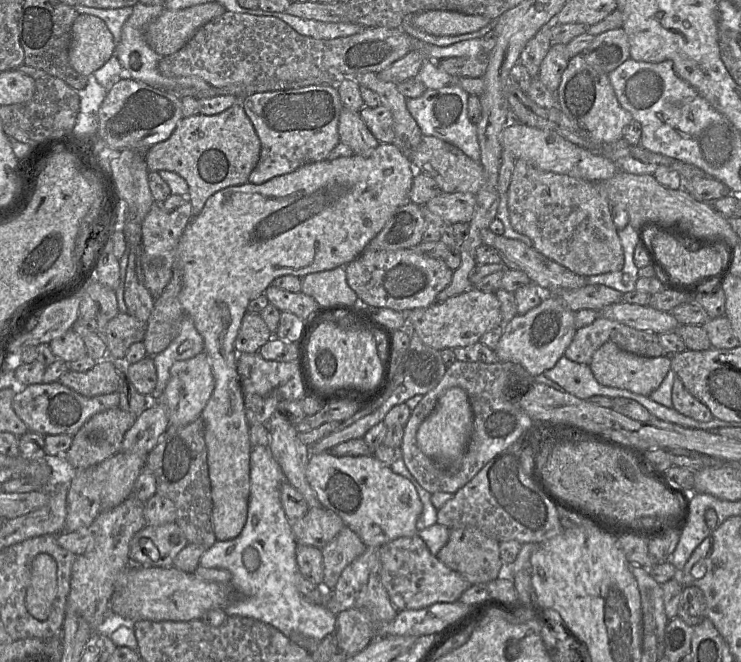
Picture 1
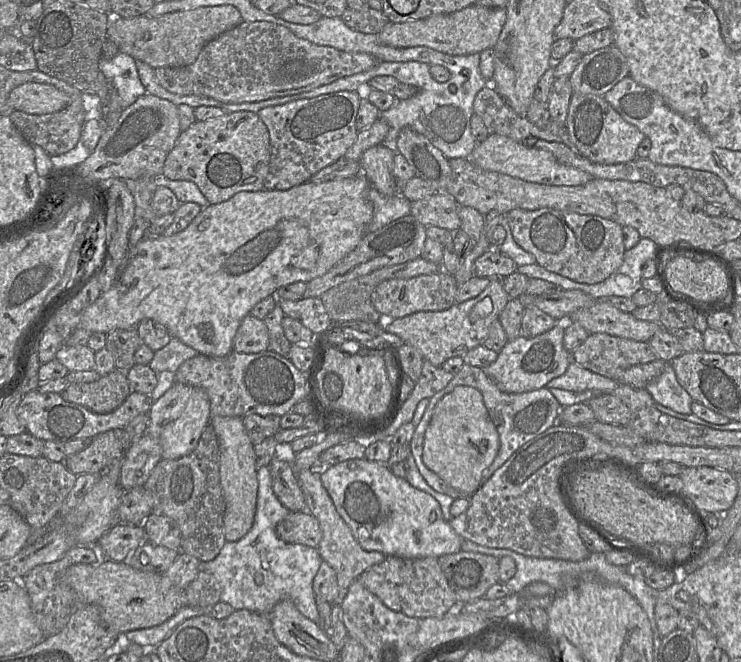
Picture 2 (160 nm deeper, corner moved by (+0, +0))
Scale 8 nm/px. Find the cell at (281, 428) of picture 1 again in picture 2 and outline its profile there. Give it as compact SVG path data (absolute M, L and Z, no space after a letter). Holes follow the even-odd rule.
M296 470L296 477L306 498L307 510L316 517L322 530L322 539L317 547L320 556L335 570L340 590L347 590L353 580L371 566L383 562L386 555L378 551L366 551L360 546L351 528L338 513L317 471Z

